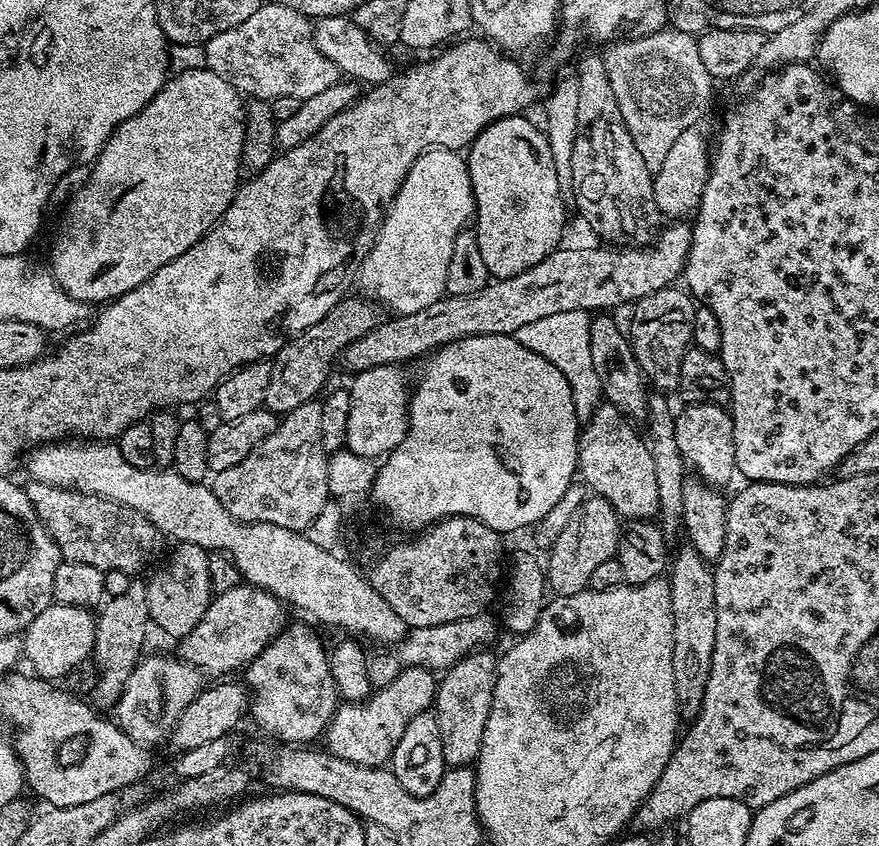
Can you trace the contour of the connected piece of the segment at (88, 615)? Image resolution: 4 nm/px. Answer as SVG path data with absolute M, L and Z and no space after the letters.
M53 602L24 629L23 659L32 663L31 671L39 679L56 682L59 676L74 671L84 659L87 661L91 657L95 637L96 616L89 609Z

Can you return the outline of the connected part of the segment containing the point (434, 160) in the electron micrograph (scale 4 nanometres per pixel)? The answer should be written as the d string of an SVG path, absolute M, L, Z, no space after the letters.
M429 148L427 152L423 152L410 166L396 197L388 205L374 246L359 266L358 284L364 287L363 295L375 298L387 311L389 308L389 313L398 316L426 310L430 302L445 295L446 266L450 266L454 238L458 238L463 228L469 227L475 211L476 199L470 182L467 159L451 148Z

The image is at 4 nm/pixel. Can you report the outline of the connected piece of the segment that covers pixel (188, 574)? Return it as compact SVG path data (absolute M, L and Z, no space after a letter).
M193 544L175 545L172 557L161 566L160 572L147 581L148 618L168 636L183 638L198 626L198 622L206 614L208 604L212 601L214 591L211 586L210 570L208 569L209 553L202 546Z

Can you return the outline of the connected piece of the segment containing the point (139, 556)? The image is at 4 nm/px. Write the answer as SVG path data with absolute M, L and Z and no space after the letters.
M29 483L26 491L38 518L46 526L46 530L54 538L61 557L74 562L86 562L89 566L98 566L98 570L104 573L112 570L120 570L129 574L140 572L160 551L166 543L165 537L138 510L134 510L125 504L119 504L114 500L108 500L105 496L95 496L92 492L79 492L77 488L59 488L53 484Z

